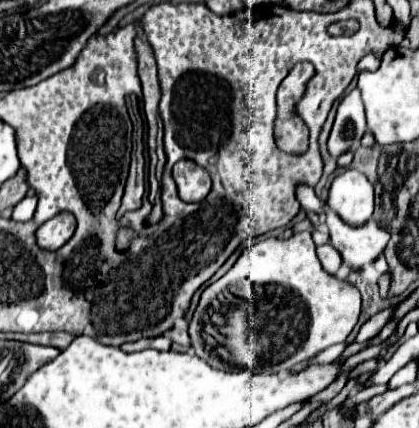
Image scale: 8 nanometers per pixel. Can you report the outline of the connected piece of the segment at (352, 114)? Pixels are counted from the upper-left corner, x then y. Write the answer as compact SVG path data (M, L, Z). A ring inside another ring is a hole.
M354 87L338 105L336 121L328 139L328 151L332 157L342 155L348 147L356 147L366 131L366 117L360 99L360 89Z

